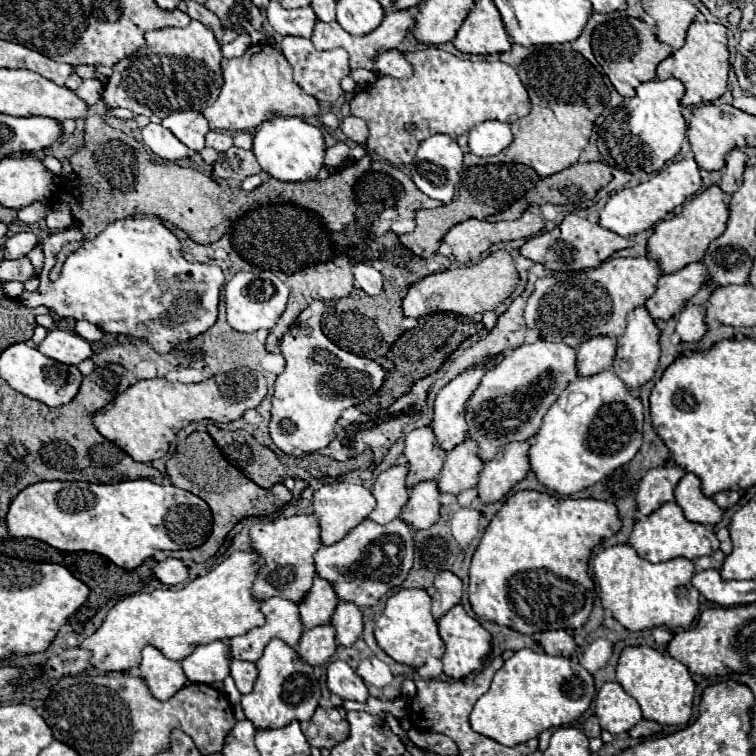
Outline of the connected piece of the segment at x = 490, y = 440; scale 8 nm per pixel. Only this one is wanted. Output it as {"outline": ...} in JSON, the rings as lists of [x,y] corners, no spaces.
{"outline":[[[539,339],[503,353],[501,361],[483,375],[465,403],[465,421],[469,425],[467,437],[477,443],[479,459],[493,459],[497,449],[513,441],[529,441],[539,431],[543,415],[573,379],[577,379],[575,349],[565,343],[547,343]]]}

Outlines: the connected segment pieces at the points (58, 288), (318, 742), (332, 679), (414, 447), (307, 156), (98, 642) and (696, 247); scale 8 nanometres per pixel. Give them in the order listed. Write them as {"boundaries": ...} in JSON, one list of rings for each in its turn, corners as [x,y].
{"boundaries":[[[[127,217],[111,223],[103,229],[95,239],[85,241],[75,253],[71,253],[63,265],[63,271],[55,283],[49,281],[49,271],[57,263],[57,253],[69,241],[81,241],[83,235],[77,227],[69,227],[65,231],[55,231],[41,241],[43,245],[43,271],[39,275],[41,283],[35,293],[21,293],[19,301],[27,307],[47,307],[57,317],[65,319],[85,319],[97,325],[105,333],[115,335],[131,335],[145,339],[157,353],[169,353],[179,343],[193,339],[217,321],[217,305],[219,291],[225,281],[223,271],[217,265],[209,263],[191,263],[181,255],[179,239],[157,219],[157,217]]],[[[315,715],[313,723],[317,725],[317,733],[309,735],[309,745],[319,749],[333,749],[337,743],[345,741],[349,735],[349,723],[343,719],[341,723],[335,723],[323,715]]],[[[333,661],[327,667],[327,687],[331,693],[339,695],[341,699],[353,699],[359,703],[365,703],[369,693],[363,683],[363,679],[345,663],[345,661]]],[[[423,427],[405,435],[403,455],[409,463],[407,487],[411,489],[421,481],[437,479],[447,453],[439,451],[439,445],[435,443],[435,435],[431,435],[429,427]]],[[[273,117],[263,121],[253,137],[253,153],[261,169],[279,181],[311,181],[325,165],[325,141],[321,131],[299,117]]],[[[253,549],[235,551],[205,577],[197,577],[179,591],[159,589],[135,593],[111,607],[103,625],[79,647],[91,653],[91,665],[103,673],[127,673],[139,665],[139,651],[145,645],[157,647],[167,659],[181,661],[197,645],[245,635],[263,625],[259,603],[251,597],[251,587],[263,559]]],[[[711,185],[699,197],[693,197],[687,203],[683,203],[679,215],[661,221],[655,227],[653,235],[647,241],[647,257],[655,259],[661,265],[661,273],[675,273],[685,265],[699,261],[703,257],[703,251],[707,251],[709,243],[723,233],[725,223],[727,203],[723,201],[723,191],[719,191],[719,185]]]]}

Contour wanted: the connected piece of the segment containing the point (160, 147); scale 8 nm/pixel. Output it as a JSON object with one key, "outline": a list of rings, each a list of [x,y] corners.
{"outline":[[[149,123],[147,127],[143,127],[143,141],[145,145],[159,155],[161,159],[169,159],[169,161],[177,161],[177,159],[185,159],[189,155],[193,155],[191,149],[187,149],[169,129],[165,129],[163,125],[157,123]]]}

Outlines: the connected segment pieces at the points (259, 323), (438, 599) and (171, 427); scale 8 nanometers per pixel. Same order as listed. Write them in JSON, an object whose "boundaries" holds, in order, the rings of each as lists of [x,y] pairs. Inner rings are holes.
{"boundaries":[[[[241,271],[225,285],[227,321],[233,329],[243,333],[253,333],[257,329],[271,329],[283,315],[287,307],[287,297],[289,297],[287,285],[271,271],[255,271],[255,273]]],[[[443,571],[437,575],[435,583],[435,593],[433,593],[433,617],[439,619],[443,617],[451,607],[455,607],[461,601],[461,593],[463,593],[463,583],[461,579],[451,573],[451,571]]],[[[239,369],[233,373],[215,375],[201,383],[171,383],[167,379],[137,381],[123,391],[115,401],[107,403],[95,413],[93,423],[97,431],[127,451],[139,463],[151,463],[161,459],[181,427],[191,421],[211,419],[215,423],[229,423],[239,419],[247,409],[257,407],[267,395],[267,381],[263,373],[253,369]]]]}

